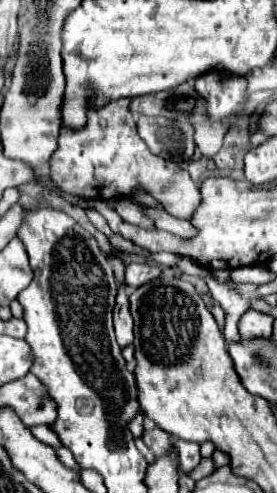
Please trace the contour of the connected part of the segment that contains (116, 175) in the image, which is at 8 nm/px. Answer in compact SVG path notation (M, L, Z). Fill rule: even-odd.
M118 99L102 109L90 111L82 131L60 129L58 149L50 161L50 177L62 191L92 201L130 197L136 189L144 189L160 201L164 211L178 219L188 219L200 205L200 191L188 171L180 165L172 165L172 161L156 157L140 139L134 115L130 113L130 99ZM88 187L114 187L118 193L80 193Z

